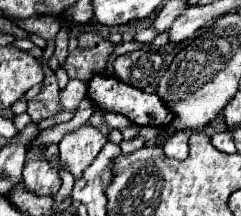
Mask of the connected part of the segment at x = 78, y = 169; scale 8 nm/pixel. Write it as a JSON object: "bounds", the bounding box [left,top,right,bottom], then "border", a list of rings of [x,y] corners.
{"bounds":[59,123,107,179],"border":[[[83,123],[79,129],[67,133],[59,143],[59,155],[61,161],[67,165],[67,171],[75,175],[75,179],[81,177],[83,169],[93,163],[97,157],[97,151],[107,143],[107,137],[93,125]]]}

